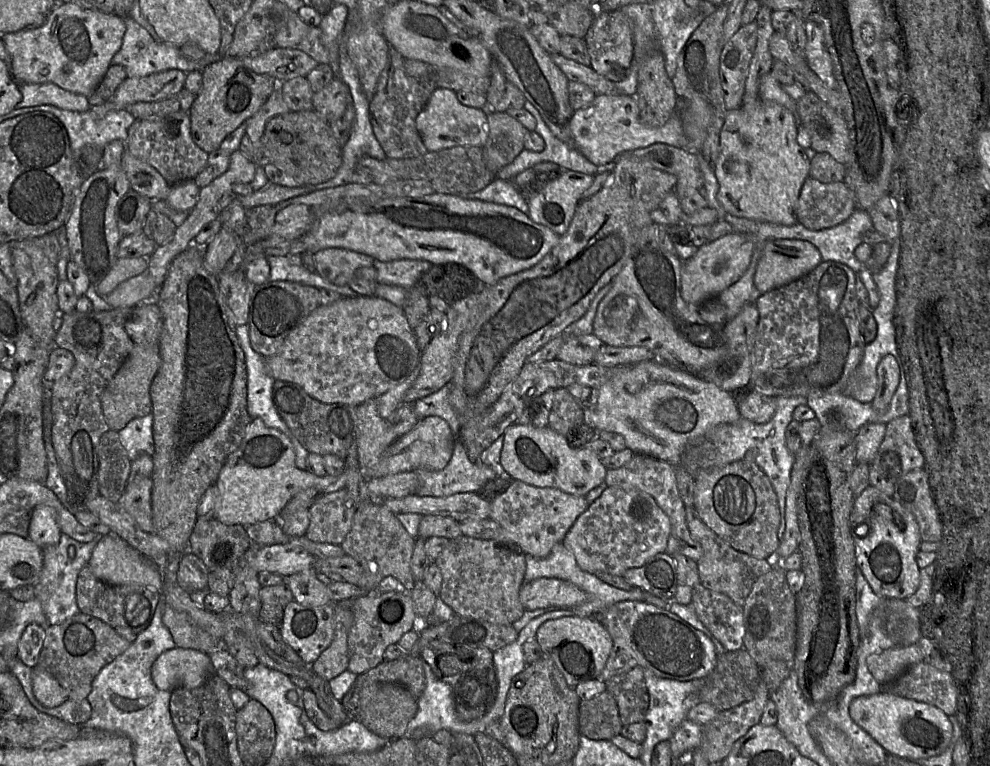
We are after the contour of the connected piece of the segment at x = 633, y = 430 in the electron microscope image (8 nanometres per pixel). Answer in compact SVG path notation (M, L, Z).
M655 360L641 361L631 368L622 368L598 388L598 402L583 409L584 421L599 432L622 435L626 447L635 454L645 454L678 465L686 446L719 424L733 423L742 416L733 394L700 377Z

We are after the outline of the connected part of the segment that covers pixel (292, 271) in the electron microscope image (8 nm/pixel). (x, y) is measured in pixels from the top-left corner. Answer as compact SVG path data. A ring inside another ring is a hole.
M269 256L270 281L292 281L315 288L332 290L343 297L362 296L355 293L349 286L338 286L317 273L312 273L300 263L299 256Z

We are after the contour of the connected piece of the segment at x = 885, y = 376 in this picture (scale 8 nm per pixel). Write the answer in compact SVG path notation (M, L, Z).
M888 354L882 358L877 366L878 386L872 408L876 411L885 411L899 385L900 373L896 359Z

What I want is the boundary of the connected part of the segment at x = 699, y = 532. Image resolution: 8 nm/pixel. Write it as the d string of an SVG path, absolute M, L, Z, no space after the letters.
M685 507L685 513L691 536L703 548L703 555L697 562L701 585L727 595L737 606L743 607L755 581L768 573L773 568L774 562L758 559L734 549L699 518L693 507Z

